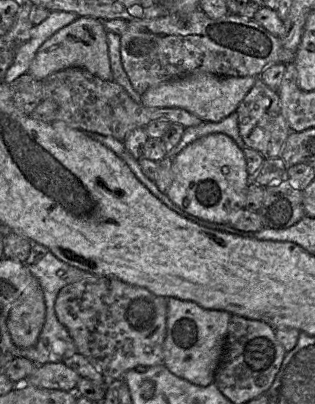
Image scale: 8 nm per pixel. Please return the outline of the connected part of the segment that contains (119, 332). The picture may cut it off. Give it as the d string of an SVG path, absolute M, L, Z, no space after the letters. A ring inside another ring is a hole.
M87 273L59 291L55 312L72 337L76 351L94 364L106 381L114 381L137 366L162 364L166 299L117 278Z

